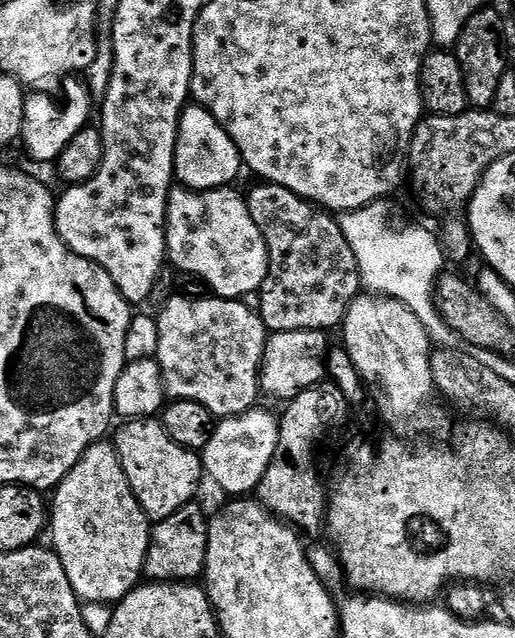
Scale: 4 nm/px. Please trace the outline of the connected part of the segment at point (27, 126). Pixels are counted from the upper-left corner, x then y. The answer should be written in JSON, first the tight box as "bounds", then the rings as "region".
{"bounds":[20,79,94,165],"region":[[[65,79],[62,87],[59,89],[61,92],[58,93],[56,97],[48,96],[52,94],[49,94],[44,90],[36,90],[31,94],[25,95],[24,121],[22,122],[22,130],[20,131],[22,144],[25,144],[25,146],[28,147],[29,154],[40,164],[50,163],[51,165],[53,162],[56,162],[63,151],[66,150],[71,140],[85,131],[86,126],[84,126],[84,123],[87,122],[88,115],[92,112],[92,101],[94,100],[91,96],[89,87],[82,82],[79,84],[76,80],[79,79]]]}

